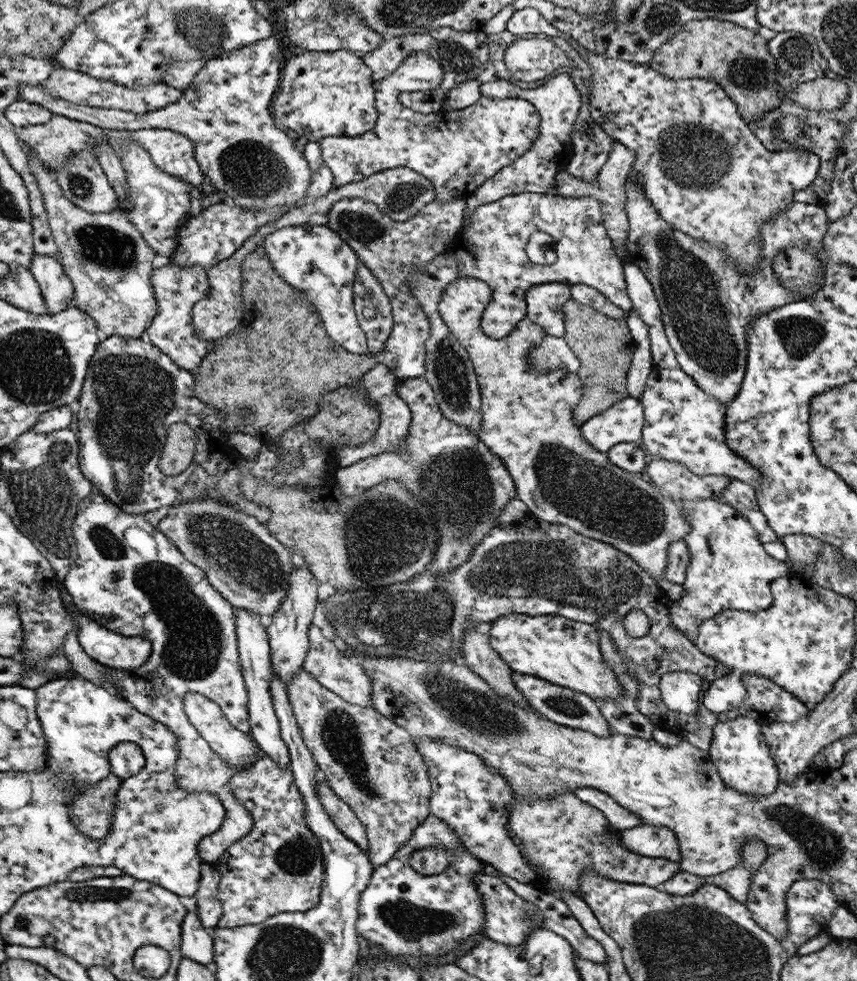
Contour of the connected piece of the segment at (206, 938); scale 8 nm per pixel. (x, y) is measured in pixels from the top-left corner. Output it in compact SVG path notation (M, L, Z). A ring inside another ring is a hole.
M189 910L182 921L181 953L195 963L214 963L213 938L211 932L202 926L197 910Z

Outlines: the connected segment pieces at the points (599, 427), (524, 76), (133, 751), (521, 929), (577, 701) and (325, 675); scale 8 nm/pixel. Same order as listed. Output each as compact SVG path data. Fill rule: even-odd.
M627 397L613 404L608 410L589 418L581 424L580 429L591 444L602 453L606 453L621 442L640 442L645 423L645 407L642 406L640 399Z
M518 39L508 45L503 60L516 81L532 82L556 76L572 67L560 45L550 39Z
M122 742L110 749L108 754L112 774L128 780L138 777L145 766L145 757L142 749L134 742Z
M484 875L474 876L473 880L485 908L484 935L499 943L520 946L535 928L544 928L543 914L537 910L537 906L518 896L502 878Z
M513 672L512 677L517 691L529 702L531 708L537 710L541 716L561 726L590 731L600 738L609 738L611 733L609 721L601 713L598 702L590 698L588 694L578 692L577 690L573 691L565 686L558 686L544 678L538 678L530 674Z
M311 624L309 626L307 637L309 638L309 649L303 664L303 669L320 682L322 686L328 690L332 690L340 698L361 707L372 707L371 692L373 684L370 677L366 676L364 669L357 661L343 656L339 645L326 639L323 631L316 625Z

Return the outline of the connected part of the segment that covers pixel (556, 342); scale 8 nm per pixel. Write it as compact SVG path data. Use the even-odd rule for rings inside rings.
M545 335L545 340L531 348L531 364L538 372L548 369L564 369L576 373L580 368L579 358L567 345L566 339Z

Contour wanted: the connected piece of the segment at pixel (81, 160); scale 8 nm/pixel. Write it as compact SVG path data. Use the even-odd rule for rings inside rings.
M92 150L67 158L67 166L56 174L56 181L70 202L92 214L114 211L119 206L117 194Z

